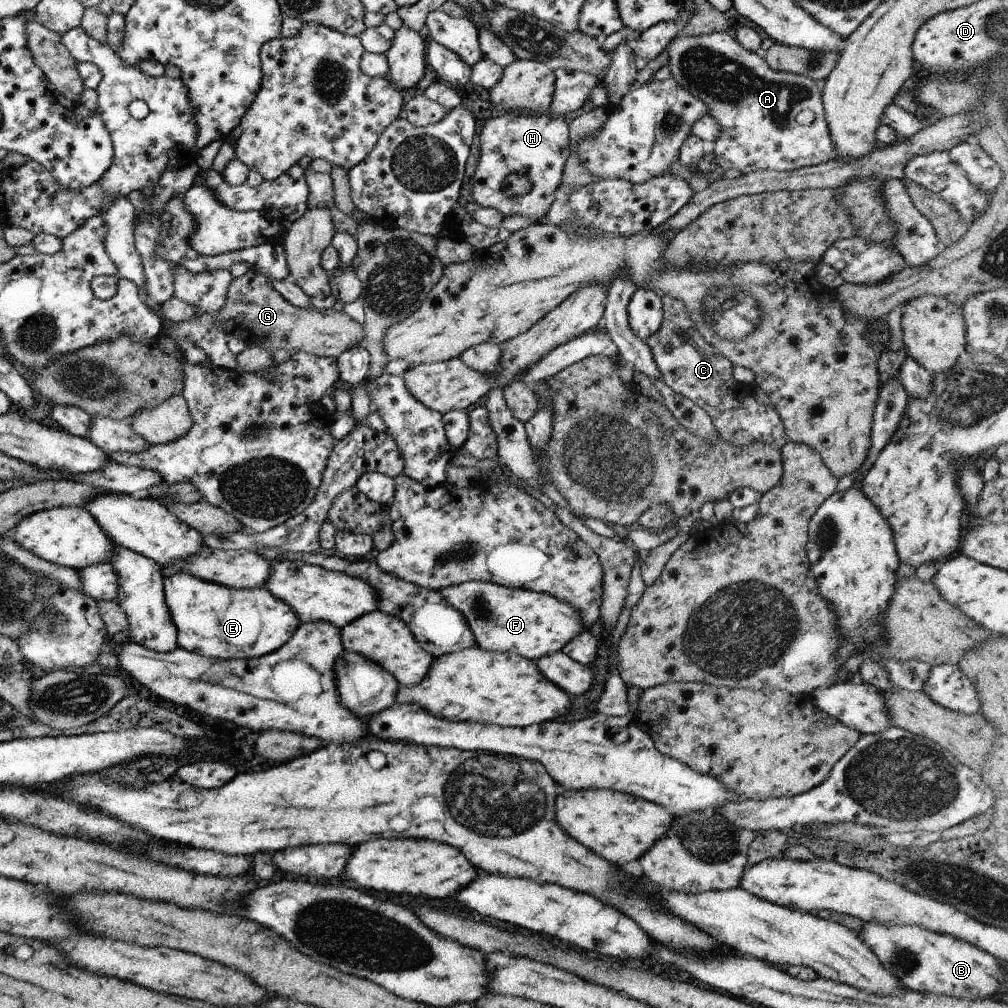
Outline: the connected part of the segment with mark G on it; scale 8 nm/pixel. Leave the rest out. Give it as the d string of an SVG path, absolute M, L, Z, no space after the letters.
M249 269L244 276L233 278L228 286L224 307L218 312L218 322L224 333L247 340L250 346L256 345L273 353L284 349L288 353L308 352L318 357L337 359L350 348L363 345L364 330L360 323L340 310L316 310L298 308L284 299L272 286L267 276Z

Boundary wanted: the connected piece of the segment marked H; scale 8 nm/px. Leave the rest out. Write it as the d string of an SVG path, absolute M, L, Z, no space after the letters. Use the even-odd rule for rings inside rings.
M504 111L495 112L488 118L482 127L480 134L480 160L474 174L474 186L472 195L474 202L485 208L496 208L504 217L512 215L530 216L535 222L545 221L550 206L556 201L554 192L560 186L563 169L570 156L570 130L563 116L539 113ZM508 174L524 174L532 182L532 190L522 196L508 196L502 190L502 182Z

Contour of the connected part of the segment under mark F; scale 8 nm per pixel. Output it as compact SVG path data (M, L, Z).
M466 581L439 592L450 606L462 612L477 646L488 652L515 653L536 661L562 651L574 636L588 631L572 604L544 592L482 581Z

